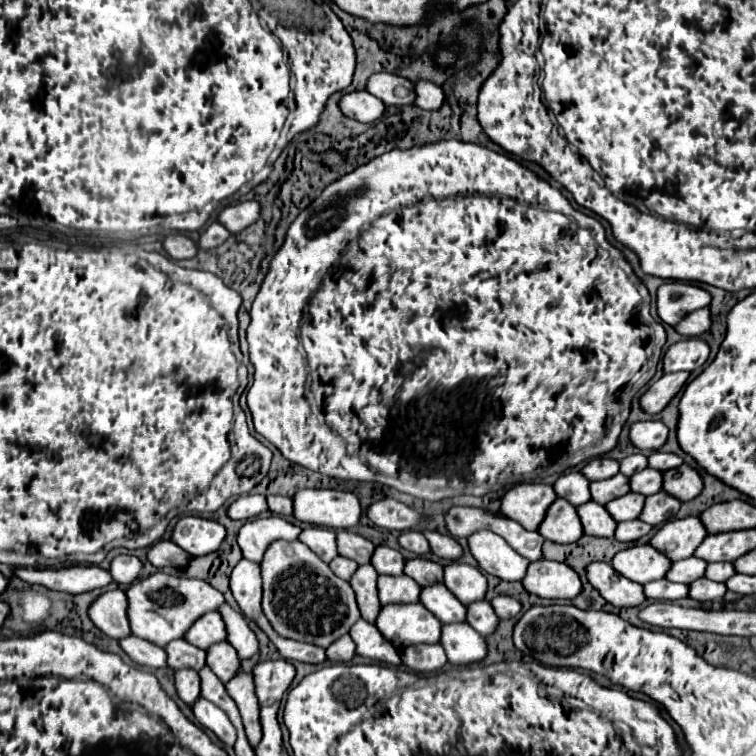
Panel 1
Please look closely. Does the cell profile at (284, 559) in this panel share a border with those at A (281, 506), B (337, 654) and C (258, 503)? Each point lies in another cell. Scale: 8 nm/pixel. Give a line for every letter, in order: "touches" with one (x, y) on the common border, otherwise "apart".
A: apart
B: touches (336, 640)
C: apart

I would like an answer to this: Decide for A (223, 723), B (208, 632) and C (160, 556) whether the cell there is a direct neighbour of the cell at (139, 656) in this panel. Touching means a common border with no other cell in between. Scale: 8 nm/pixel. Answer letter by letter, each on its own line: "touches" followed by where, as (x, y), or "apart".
A: apart
B: apart
C: apart

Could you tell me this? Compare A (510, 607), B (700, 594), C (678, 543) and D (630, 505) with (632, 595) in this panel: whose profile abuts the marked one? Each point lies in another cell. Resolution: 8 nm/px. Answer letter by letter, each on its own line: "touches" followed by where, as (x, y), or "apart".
A: apart
B: apart
C: apart
D: apart

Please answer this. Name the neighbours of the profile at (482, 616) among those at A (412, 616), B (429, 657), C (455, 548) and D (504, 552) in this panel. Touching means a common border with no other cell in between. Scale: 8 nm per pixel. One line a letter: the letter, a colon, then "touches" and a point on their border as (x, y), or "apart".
A: apart
B: apart
C: apart
D: apart

